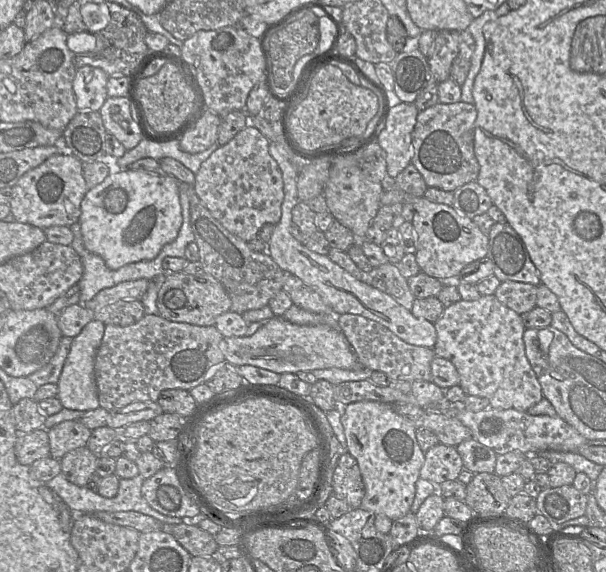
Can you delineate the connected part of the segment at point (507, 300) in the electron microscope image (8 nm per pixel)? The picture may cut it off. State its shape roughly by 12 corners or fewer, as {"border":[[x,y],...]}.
{"border":[[504,281],[494,295],[521,315],[536,306],[537,286]]}

